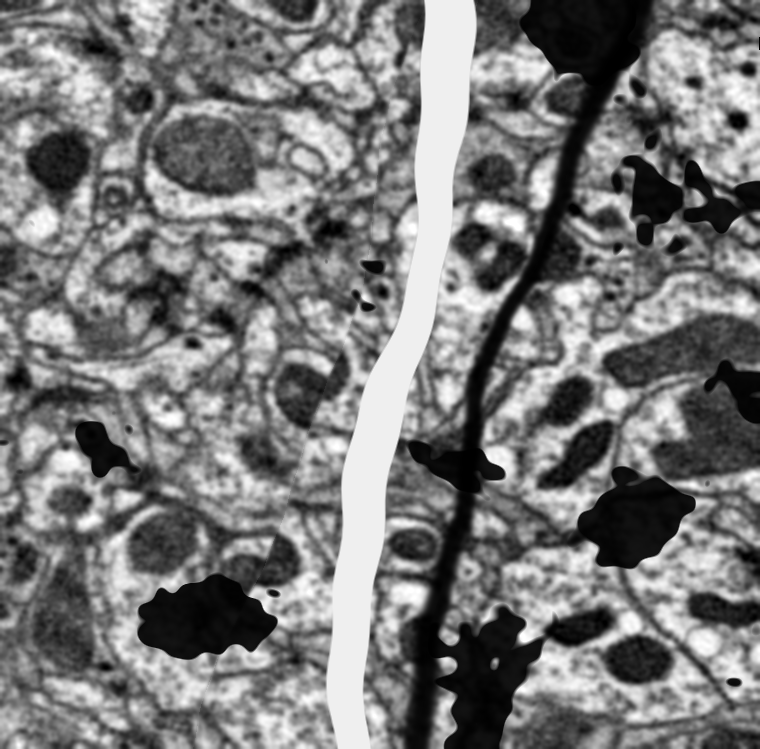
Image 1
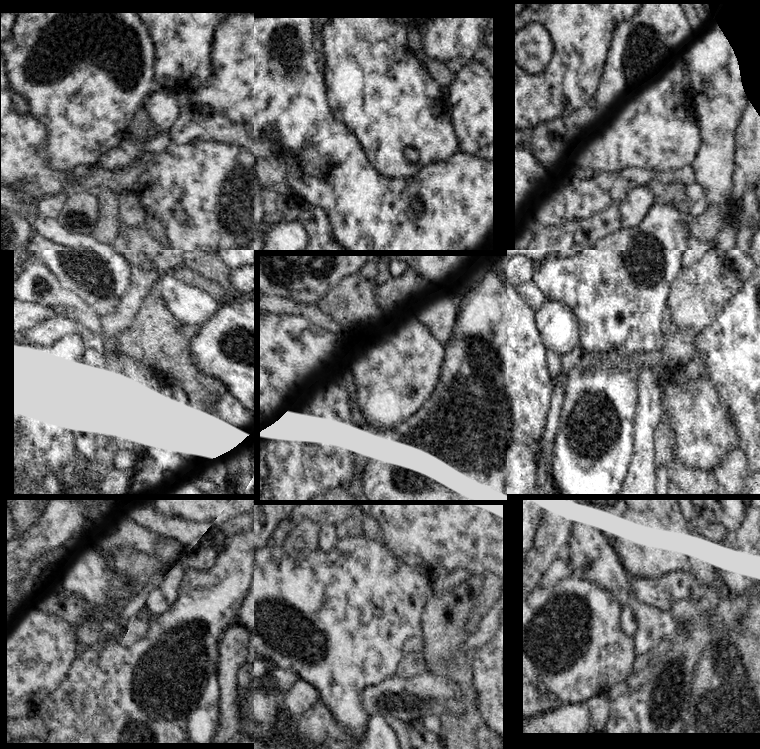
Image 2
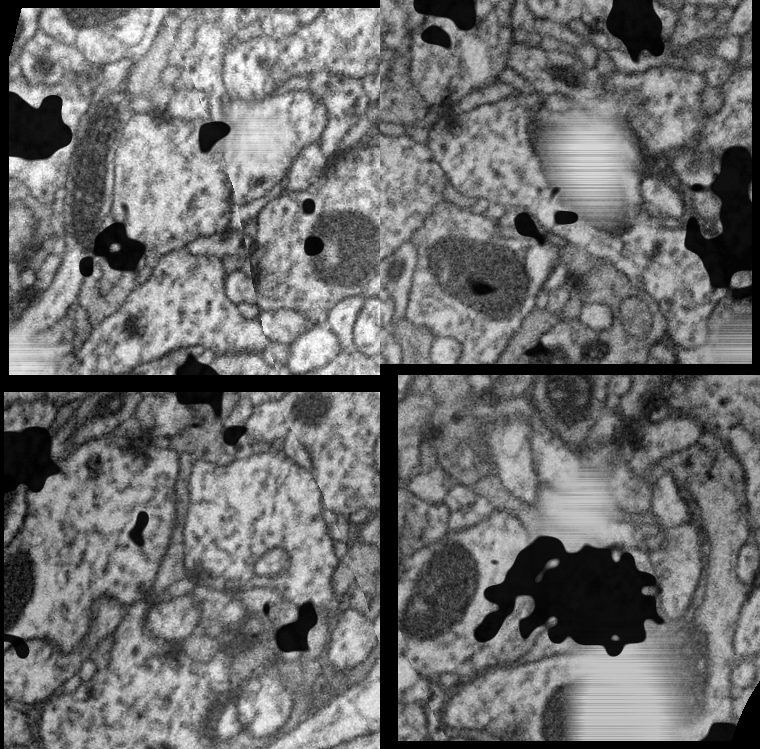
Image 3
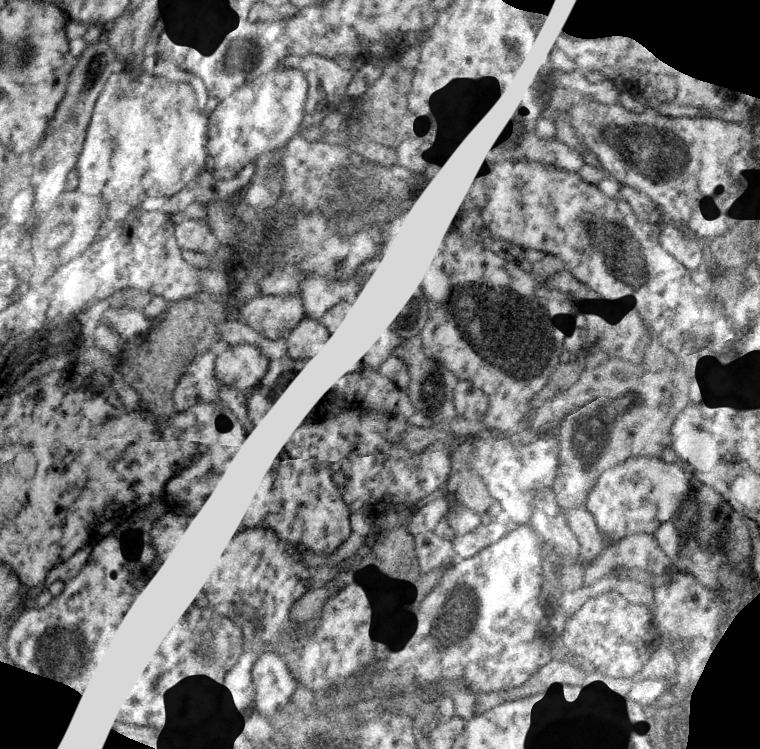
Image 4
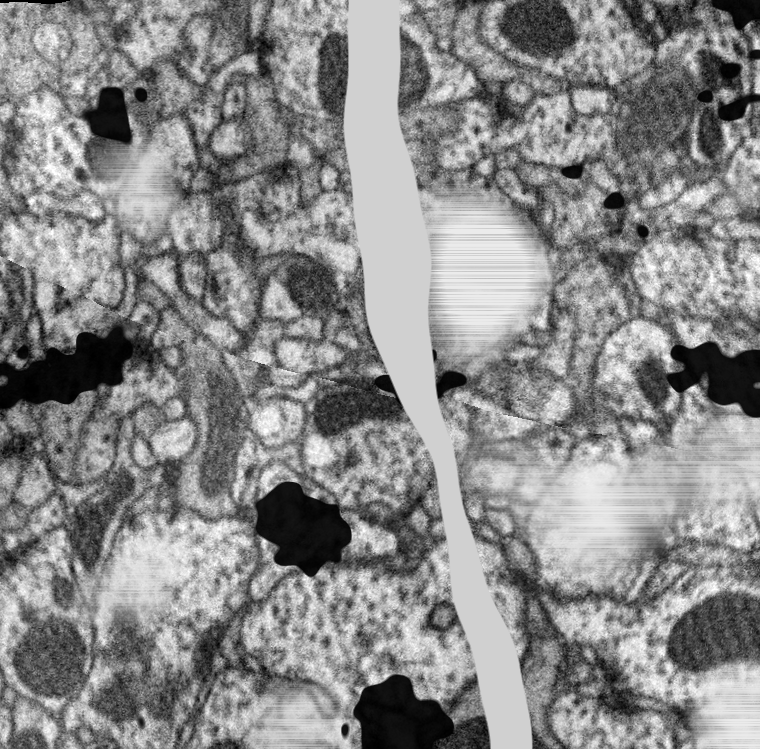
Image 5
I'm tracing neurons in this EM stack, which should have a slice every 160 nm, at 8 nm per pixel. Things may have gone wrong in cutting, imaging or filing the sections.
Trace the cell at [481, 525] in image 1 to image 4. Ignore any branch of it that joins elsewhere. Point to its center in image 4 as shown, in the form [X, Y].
[240, 366]

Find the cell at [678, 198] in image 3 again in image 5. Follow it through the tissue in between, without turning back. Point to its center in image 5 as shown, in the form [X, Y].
[587, 101]

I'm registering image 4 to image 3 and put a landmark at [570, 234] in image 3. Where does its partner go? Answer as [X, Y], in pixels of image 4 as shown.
[590, 289]

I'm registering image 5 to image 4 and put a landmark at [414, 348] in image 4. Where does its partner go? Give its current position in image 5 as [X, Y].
[347, 322]

